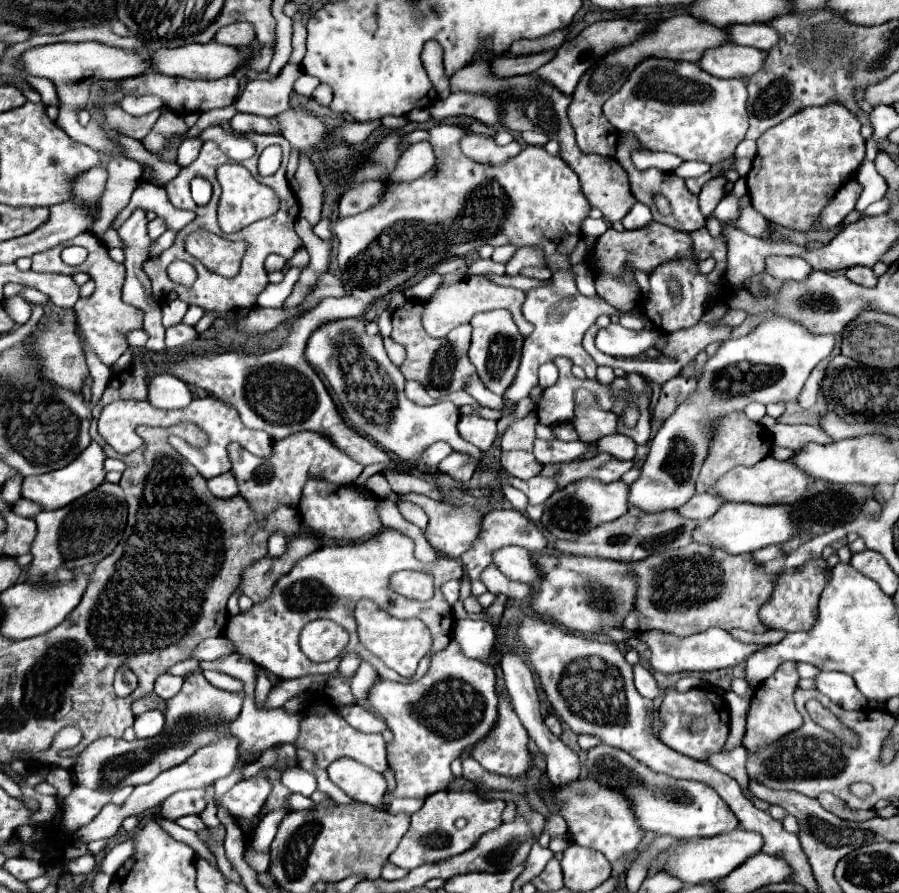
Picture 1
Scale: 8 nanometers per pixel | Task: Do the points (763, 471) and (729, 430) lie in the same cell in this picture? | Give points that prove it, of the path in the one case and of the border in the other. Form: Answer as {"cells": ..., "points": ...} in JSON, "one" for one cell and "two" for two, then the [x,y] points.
{"cells":"two","points":[[711,490],[720,478],[723,478],[736,466],[750,467],[770,455]]}

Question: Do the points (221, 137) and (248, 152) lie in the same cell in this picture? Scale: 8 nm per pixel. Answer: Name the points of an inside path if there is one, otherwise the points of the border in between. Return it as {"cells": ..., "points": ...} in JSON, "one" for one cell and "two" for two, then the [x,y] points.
{"cells":"one","points":[[235,146]]}

